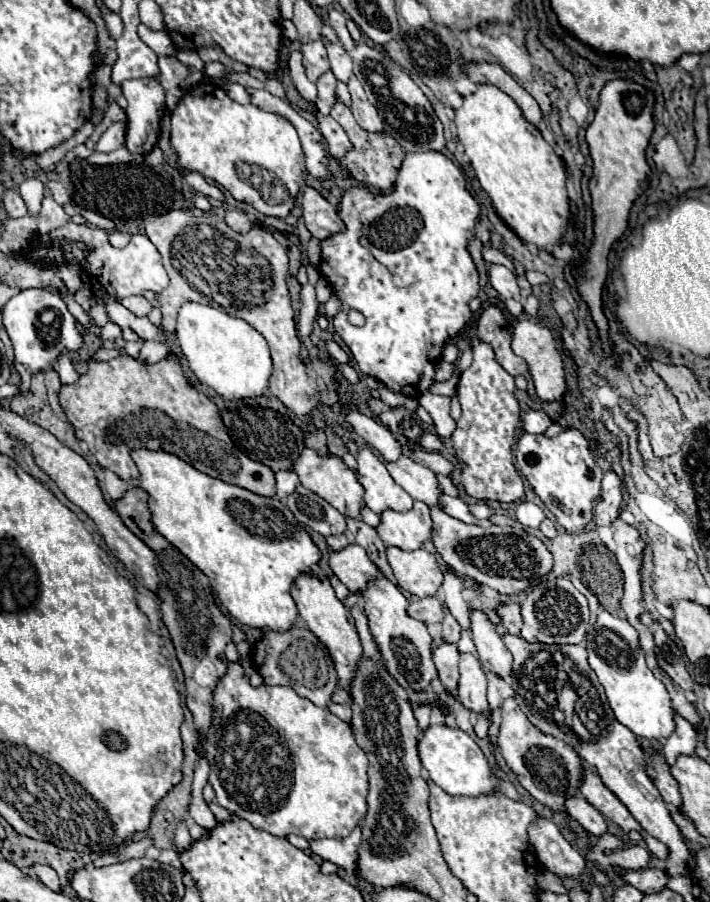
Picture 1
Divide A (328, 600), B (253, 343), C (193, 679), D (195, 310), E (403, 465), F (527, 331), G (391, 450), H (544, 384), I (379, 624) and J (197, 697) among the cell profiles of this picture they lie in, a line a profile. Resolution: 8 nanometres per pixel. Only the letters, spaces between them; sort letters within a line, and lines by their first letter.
A
B D
C J
E
F H
G
I

